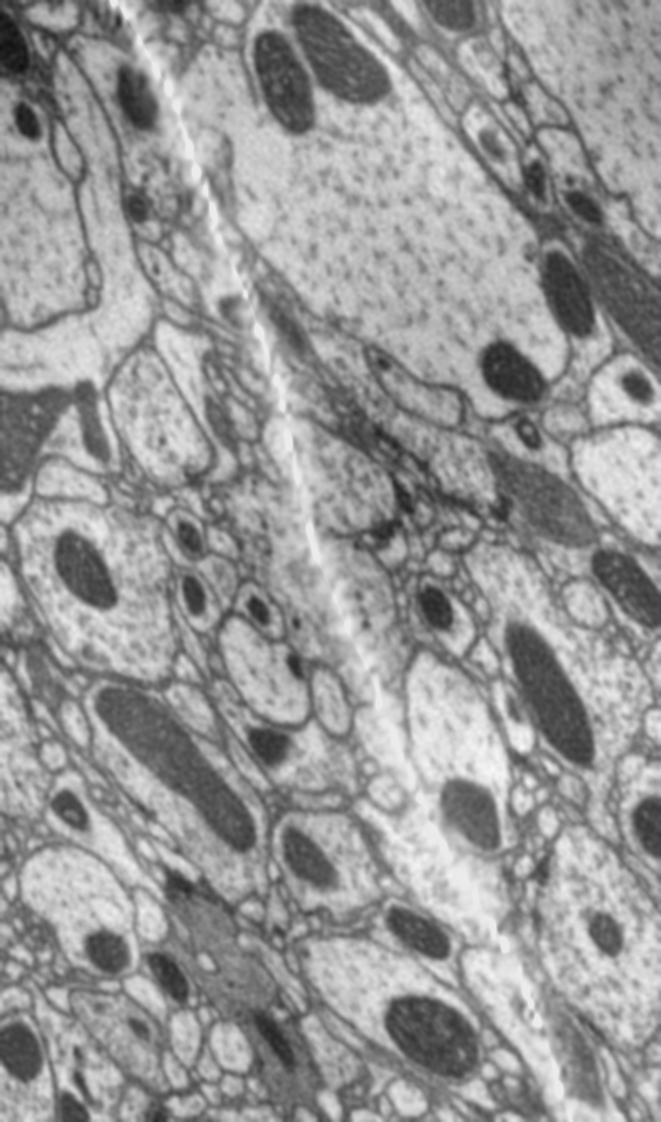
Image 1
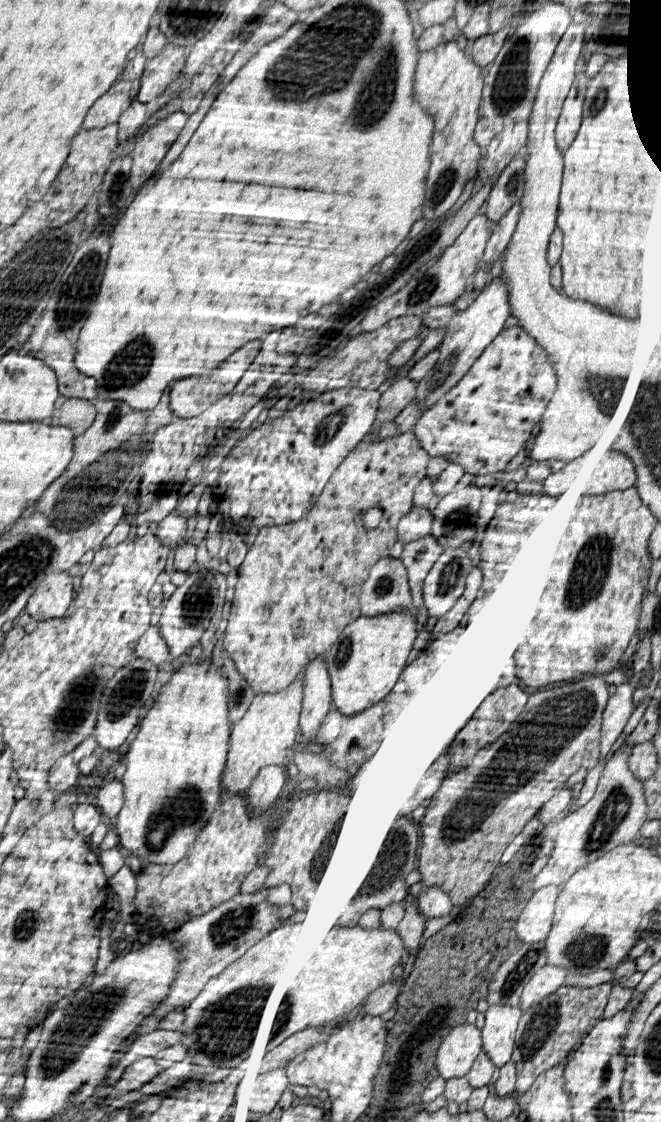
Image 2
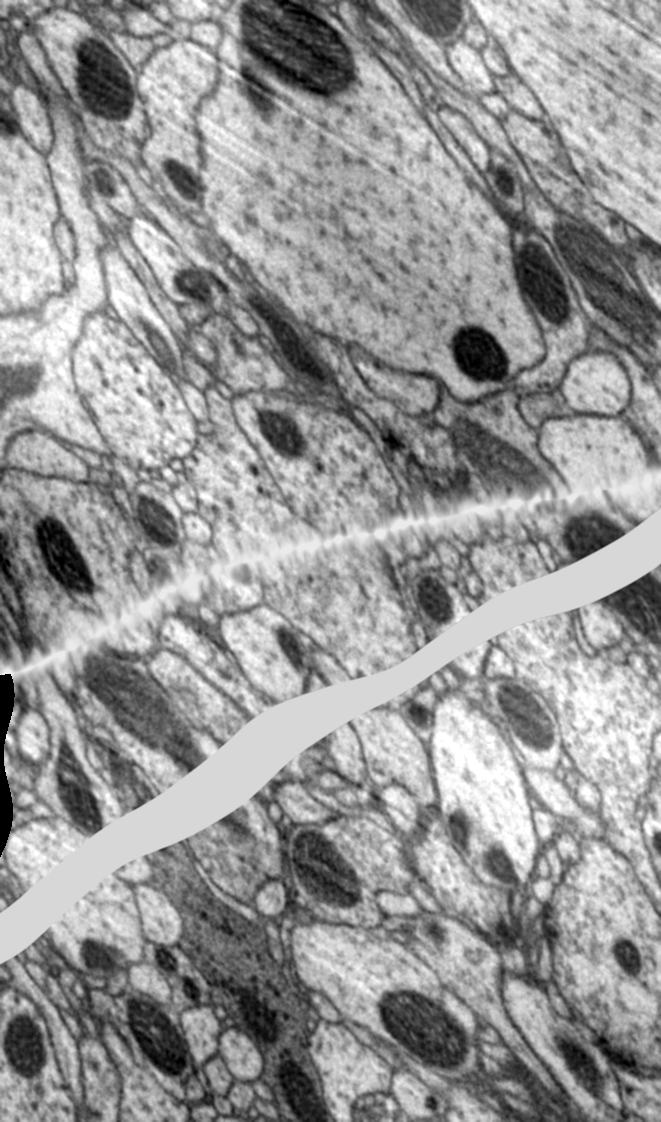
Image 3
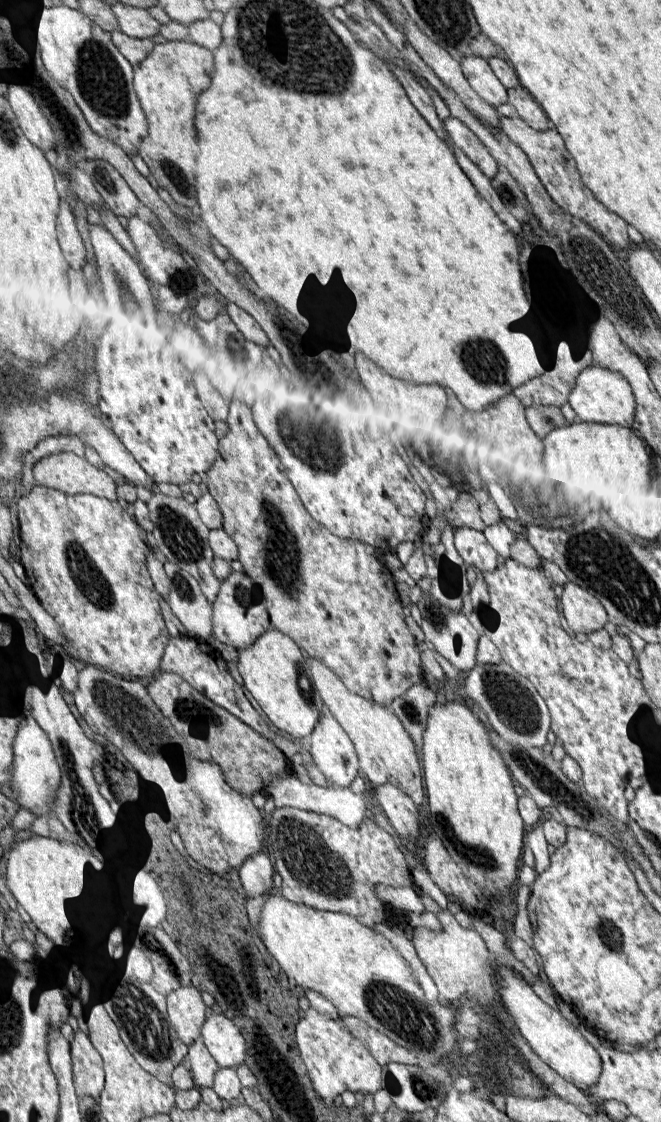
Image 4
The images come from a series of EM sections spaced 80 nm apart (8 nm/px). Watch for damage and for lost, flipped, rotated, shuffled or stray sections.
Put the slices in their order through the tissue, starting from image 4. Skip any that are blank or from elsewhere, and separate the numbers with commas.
4, 3, 2, 1

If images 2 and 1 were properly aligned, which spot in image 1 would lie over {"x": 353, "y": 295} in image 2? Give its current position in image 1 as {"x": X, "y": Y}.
{"x": 280, "y": 299}

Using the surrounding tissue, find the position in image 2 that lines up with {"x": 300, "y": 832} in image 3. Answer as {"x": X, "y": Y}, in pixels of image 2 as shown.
{"x": 403, "y": 826}

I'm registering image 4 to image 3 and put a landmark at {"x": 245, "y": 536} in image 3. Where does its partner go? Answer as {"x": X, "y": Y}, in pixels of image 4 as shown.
{"x": 272, "y": 550}

